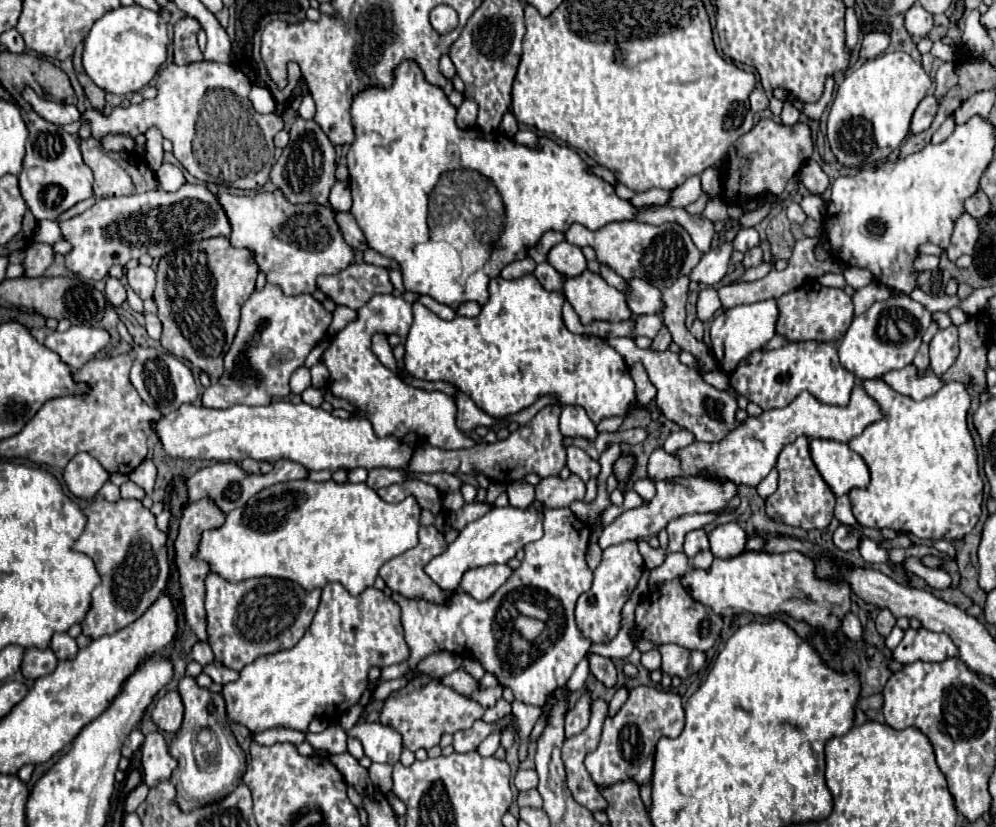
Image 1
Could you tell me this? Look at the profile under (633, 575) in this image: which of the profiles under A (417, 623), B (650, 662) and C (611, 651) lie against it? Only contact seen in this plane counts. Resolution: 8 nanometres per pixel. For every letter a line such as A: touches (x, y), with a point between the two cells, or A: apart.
A: touches (574, 610)
B: apart
C: touches (620, 613)

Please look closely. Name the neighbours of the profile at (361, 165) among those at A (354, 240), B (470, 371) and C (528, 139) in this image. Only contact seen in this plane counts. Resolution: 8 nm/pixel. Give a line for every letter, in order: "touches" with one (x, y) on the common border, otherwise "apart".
A: touches (360, 228)
B: touches (487, 288)
C: touches (526, 145)

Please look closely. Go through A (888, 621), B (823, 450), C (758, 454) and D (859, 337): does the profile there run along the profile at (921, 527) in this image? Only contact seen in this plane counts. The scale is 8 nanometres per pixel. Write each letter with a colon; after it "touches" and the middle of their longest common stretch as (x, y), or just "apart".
A: apart
B: touches (867, 467)
C: touches (876, 404)
D: touches (870, 379)

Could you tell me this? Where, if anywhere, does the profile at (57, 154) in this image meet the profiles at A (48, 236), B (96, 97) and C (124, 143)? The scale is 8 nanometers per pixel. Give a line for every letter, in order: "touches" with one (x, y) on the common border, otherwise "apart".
A: touches (46, 219)
B: apart
C: apart

